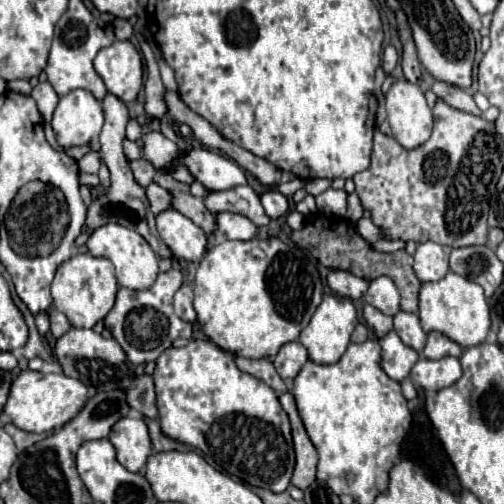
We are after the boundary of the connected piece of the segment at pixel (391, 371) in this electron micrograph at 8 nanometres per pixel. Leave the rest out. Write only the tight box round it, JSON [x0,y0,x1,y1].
[380,331,420,381]

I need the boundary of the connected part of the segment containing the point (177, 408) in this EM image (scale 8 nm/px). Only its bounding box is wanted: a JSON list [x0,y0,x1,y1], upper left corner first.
[152,339,296,493]

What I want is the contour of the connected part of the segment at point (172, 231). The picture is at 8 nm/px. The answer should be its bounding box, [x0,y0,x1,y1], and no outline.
[156,209,208,263]

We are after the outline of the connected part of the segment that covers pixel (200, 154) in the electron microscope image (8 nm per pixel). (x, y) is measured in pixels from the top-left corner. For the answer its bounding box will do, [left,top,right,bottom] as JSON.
[174,147,246,191]

